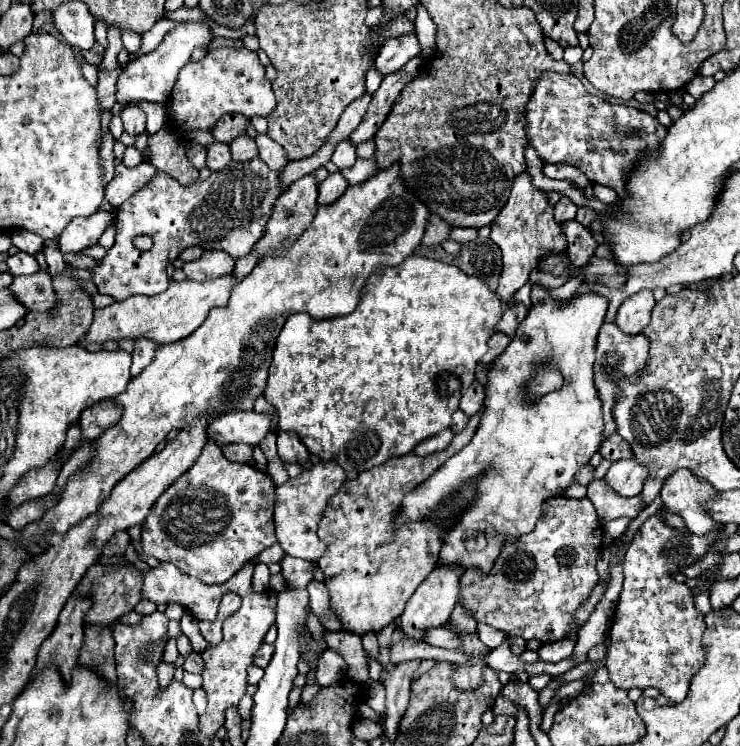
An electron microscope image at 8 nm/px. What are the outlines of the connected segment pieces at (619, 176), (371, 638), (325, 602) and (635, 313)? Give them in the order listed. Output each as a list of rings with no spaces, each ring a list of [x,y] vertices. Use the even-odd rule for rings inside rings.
[[[545,73],[527,103],[527,139],[547,163],[569,163],[581,169],[587,179],[613,187],[625,197],[625,173],[639,163],[647,151],[659,147],[665,127],[645,111],[613,105],[585,91],[573,73]]]
[[[373,632],[366,633],[361,637],[361,640],[365,652],[373,656],[375,660],[378,660],[379,643],[376,634]]]
[[[311,581],[307,585],[309,591],[309,607],[317,617],[331,617],[331,607],[329,607],[329,593],[327,587],[321,581]]]
[[[643,289],[643,291],[627,297],[617,311],[617,317],[615,317],[617,327],[627,335],[641,333],[651,319],[653,305],[655,305],[655,299],[653,299],[651,289]]]

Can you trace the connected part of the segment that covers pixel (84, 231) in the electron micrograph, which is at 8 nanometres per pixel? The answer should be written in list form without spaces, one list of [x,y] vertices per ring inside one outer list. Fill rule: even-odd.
[[[97,211],[89,217],[75,217],[59,235],[61,253],[79,253],[89,245],[95,245],[109,225],[113,225],[115,215],[111,211]]]

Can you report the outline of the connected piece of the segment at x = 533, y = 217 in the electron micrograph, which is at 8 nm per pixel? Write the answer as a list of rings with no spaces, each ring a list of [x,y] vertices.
[[[519,173],[519,177],[515,177],[511,195],[509,195],[505,207],[501,209],[497,219],[491,223],[489,239],[503,253],[503,273],[501,273],[499,289],[497,289],[503,303],[509,303],[511,297],[515,295],[515,291],[529,281],[529,273],[539,265],[539,259],[545,253],[563,251],[567,245],[561,225],[555,223],[553,205],[549,205],[545,191],[537,189],[531,183],[531,177],[527,173]]]

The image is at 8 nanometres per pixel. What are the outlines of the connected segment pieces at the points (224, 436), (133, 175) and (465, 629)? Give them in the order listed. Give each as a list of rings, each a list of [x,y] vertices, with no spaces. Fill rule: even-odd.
[[[229,411],[207,427],[207,437],[219,447],[231,443],[259,445],[261,439],[269,433],[269,425],[271,415],[255,411]]]
[[[139,163],[133,169],[127,169],[125,165],[117,165],[115,167],[115,177],[113,181],[107,185],[105,189],[105,199],[113,205],[119,207],[121,203],[125,203],[135,191],[143,189],[155,175],[159,173],[157,167],[153,167],[151,163]]]
[[[459,605],[453,609],[449,621],[451,621],[451,625],[453,625],[455,629],[459,629],[461,633],[475,633],[475,629],[477,629],[477,621],[475,621],[471,615],[467,615]]]

